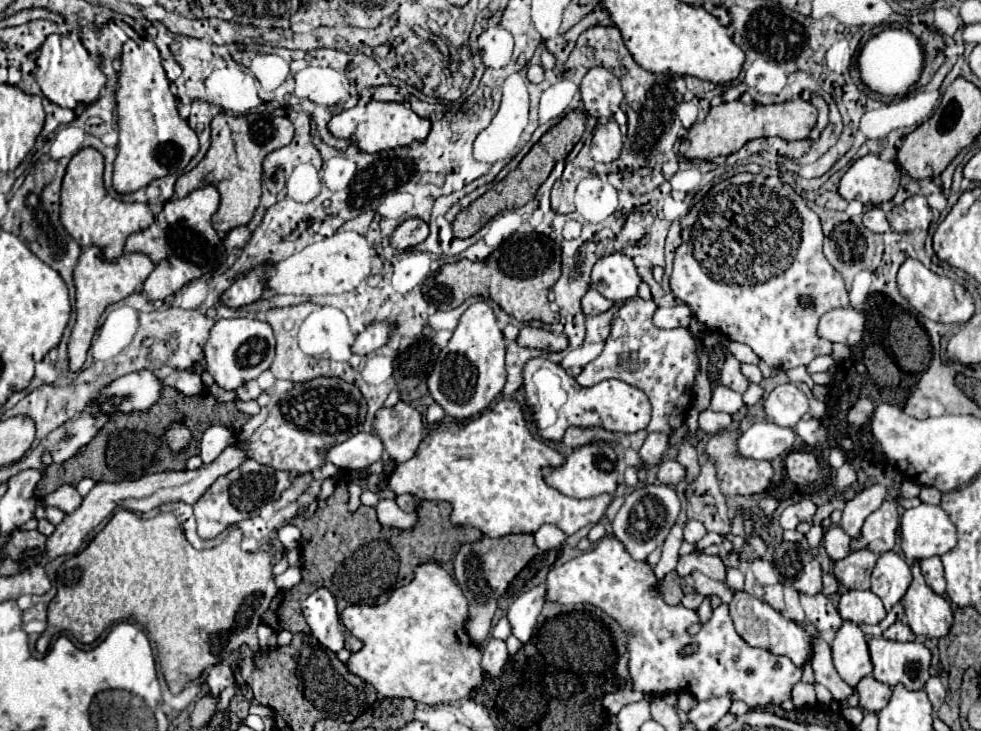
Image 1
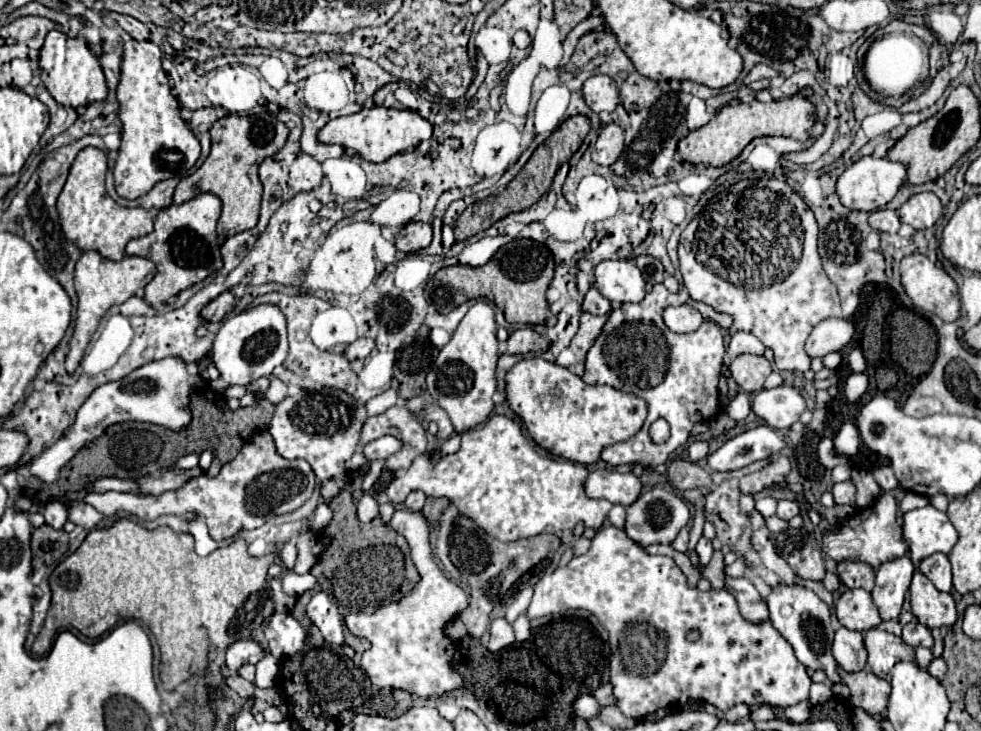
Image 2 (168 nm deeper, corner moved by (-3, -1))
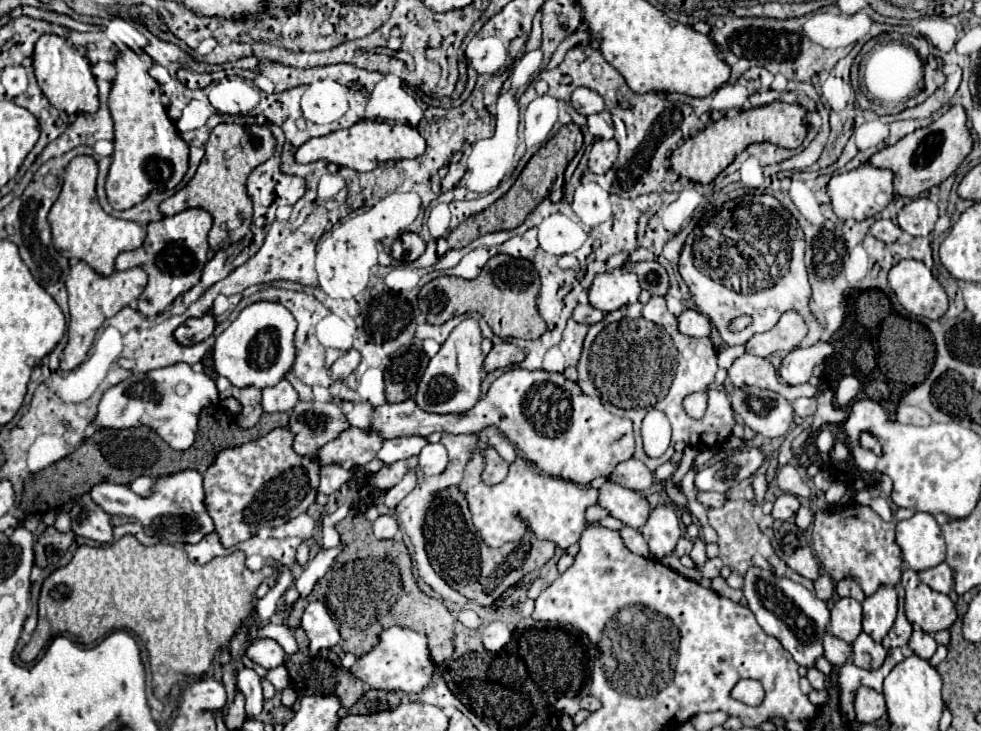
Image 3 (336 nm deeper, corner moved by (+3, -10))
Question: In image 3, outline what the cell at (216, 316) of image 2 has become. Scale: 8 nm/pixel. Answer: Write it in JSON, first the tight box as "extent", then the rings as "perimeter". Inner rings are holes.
{"extent":[174,314,214,346],"perimeter":[[[204,314],[200,318],[188,318],[184,324],[180,324],[174,330],[174,340],[182,346],[192,346],[202,340],[206,340],[214,332],[214,318],[210,314]]]}

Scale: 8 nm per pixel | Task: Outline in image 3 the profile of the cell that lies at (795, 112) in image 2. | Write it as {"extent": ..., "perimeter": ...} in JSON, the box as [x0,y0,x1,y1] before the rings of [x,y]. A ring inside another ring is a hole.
{"extent":[670,100,806,184],"perimeter":[[[776,100],[776,102],[760,106],[760,108],[742,110],[732,118],[724,116],[724,118],[712,122],[702,132],[698,132],[696,136],[688,138],[682,146],[678,146],[670,156],[670,164],[678,176],[684,176],[684,178],[698,182],[698,184],[710,184],[728,164],[732,164],[732,160],[740,154],[740,150],[744,150],[744,146],[750,146],[752,142],[770,142],[780,148],[798,148],[802,144],[804,136],[806,136],[806,110],[800,104],[786,104],[786,102]]]}

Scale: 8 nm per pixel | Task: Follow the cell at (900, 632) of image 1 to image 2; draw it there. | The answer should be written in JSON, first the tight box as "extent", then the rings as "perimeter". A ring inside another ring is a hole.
{"extent":[902,617,934,649],"perimeter":[[[916,617],[908,625],[904,625],[904,629],[902,629],[902,641],[908,643],[910,647],[928,647],[928,649],[934,643],[930,629],[926,629],[922,623],[918,623]]]}

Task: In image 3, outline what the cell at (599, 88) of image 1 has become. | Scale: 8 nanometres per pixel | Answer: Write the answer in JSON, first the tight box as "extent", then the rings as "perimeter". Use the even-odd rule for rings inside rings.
{"extent":[570,88,604,116],"perimeter":[[[576,88],[572,92],[570,104],[582,116],[598,114],[598,112],[604,110],[604,100],[600,98],[600,94],[596,94],[594,90],[588,90],[588,88]]]}

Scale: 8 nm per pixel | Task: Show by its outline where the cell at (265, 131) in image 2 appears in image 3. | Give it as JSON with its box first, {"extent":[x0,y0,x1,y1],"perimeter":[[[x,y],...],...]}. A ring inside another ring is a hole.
{"extent":[160,124,276,250],"perimeter":[[[218,124],[208,142],[206,154],[194,174],[194,178],[178,190],[174,196],[166,198],[160,204],[160,212],[164,216],[174,216],[188,208],[202,208],[212,214],[214,226],[210,230],[208,242],[212,250],[228,248],[230,244],[242,240],[250,230],[252,222],[252,202],[246,194],[246,178],[248,174],[262,162],[266,162],[276,148],[276,140],[266,126],[240,126],[240,124]]]}

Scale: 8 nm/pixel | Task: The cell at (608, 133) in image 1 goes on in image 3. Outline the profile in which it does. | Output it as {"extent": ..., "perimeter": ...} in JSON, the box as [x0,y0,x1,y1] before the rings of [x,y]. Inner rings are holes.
{"extent":[588,140,618,174],"perimeter":[[[596,140],[590,156],[588,156],[588,166],[594,174],[604,174],[612,168],[612,164],[618,158],[618,142],[612,140]]]}

